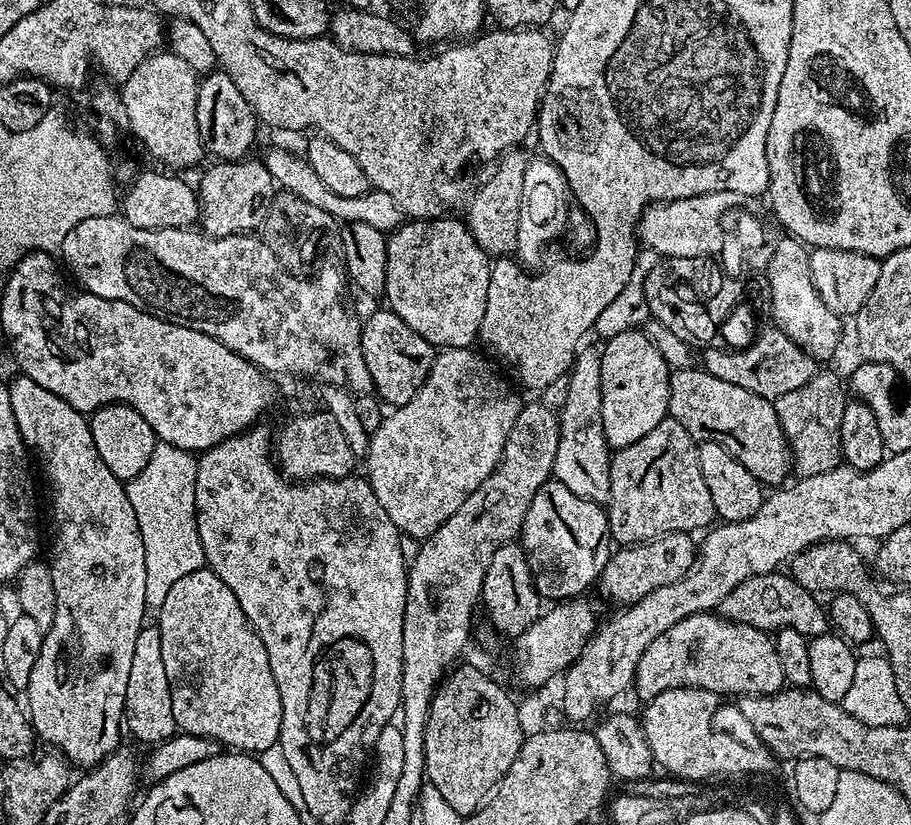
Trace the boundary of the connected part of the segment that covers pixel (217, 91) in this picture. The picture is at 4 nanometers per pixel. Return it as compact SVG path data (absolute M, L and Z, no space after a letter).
M213 70L200 80L198 90L198 130L209 153L216 155L220 162L235 162L249 155L252 143L256 140L258 121L250 102L242 98L242 90L234 86L230 74Z

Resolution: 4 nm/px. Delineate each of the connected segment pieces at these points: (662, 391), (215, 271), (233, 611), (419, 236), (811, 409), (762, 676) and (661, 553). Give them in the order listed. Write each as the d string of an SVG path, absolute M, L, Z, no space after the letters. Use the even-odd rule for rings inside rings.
M643 330L611 337L600 352L602 362L602 424L608 447L619 450L638 442L668 416L670 367Z
M120 214L78 222L78 226L62 238L58 252L64 255L72 271L71 279L83 291L98 298L126 302L159 320L210 334L210 338L220 340L222 346L234 350L265 373L288 372L284 374L296 378L315 377L317 381L335 384L353 394L373 391L370 370L366 370L366 358L362 354L362 320L344 301L346 276L337 265L336 269L328 264L317 270L313 280L303 280L303 275L288 271L274 258L270 246L266 246L259 235L209 236L192 228L142 230L130 226Z
M203 566L178 580L158 608L158 627L162 634L162 663L166 666L166 678L170 682L170 702L174 706L176 727L180 732L204 736L216 740L225 749L259 754L280 743L282 730L282 698L278 694L278 682L270 674L270 658L262 638L242 614L234 590L218 578L211 568Z
M412 218L400 225L388 236L388 262L384 293L387 307L414 334L422 334L426 342L437 349L470 348L477 343L482 314L486 314L486 294L490 294L490 274L493 261L487 252L478 246L474 234L463 219Z
M820 370L810 382L806 382L806 386L790 390L790 394L782 394L775 400L778 420L792 450L795 471L800 476L826 474L826 470L841 467L840 431L842 414L849 399L845 381L844 384L840 381L839 374Z
M698 612L670 626L666 634L658 634L658 638L654 638L650 646L646 646L638 662L634 692L637 692L642 698L641 701L644 702L653 700L658 694L675 688L701 688L717 694L729 692L733 698L739 698L742 696L774 696L785 687L785 684L786 681L782 674L782 658L778 658L775 639L769 633L758 630L754 626L725 620L720 614Z
M669 532L666 536L649 540L647 544L617 547L600 575L598 588L614 603L620 604L616 606L627 606L646 598L646 594L658 590L660 586L678 582L698 559L698 548L695 543L692 545L692 539L687 532Z

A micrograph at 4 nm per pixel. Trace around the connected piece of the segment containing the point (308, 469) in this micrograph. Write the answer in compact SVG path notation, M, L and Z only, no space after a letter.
M321 410L309 416L293 415L291 419L280 440L278 436L278 443L274 448L285 477L295 478L300 482L309 478L340 479L355 471L356 457L347 445L339 423L330 413Z

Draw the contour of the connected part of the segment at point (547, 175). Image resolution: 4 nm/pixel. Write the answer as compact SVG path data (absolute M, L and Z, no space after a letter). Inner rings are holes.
M538 156L536 159L535 157L529 159L526 172L523 174L522 192L515 255L525 269L536 270L541 267L544 250L561 235L563 237L567 231L572 207L569 183L566 182L566 176L562 174L557 164L547 157Z

